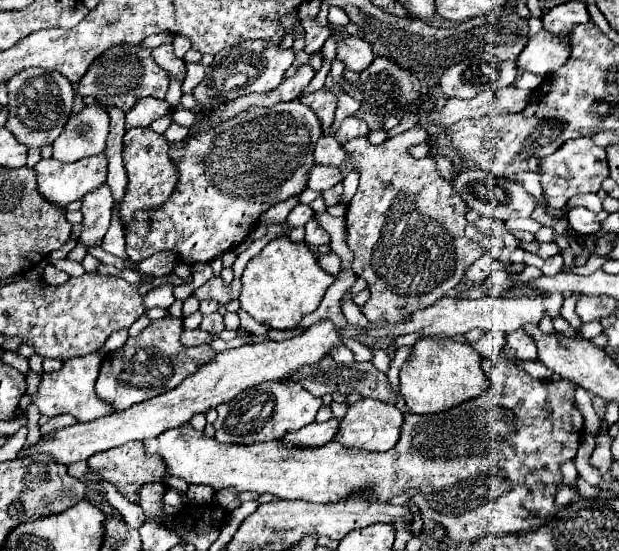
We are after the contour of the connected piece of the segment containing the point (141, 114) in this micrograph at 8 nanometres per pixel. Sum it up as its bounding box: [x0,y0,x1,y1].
[125,98,169,128]

